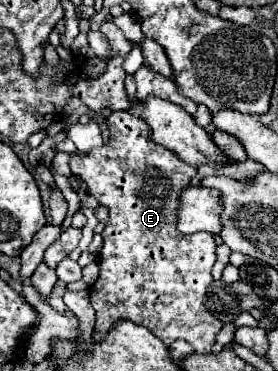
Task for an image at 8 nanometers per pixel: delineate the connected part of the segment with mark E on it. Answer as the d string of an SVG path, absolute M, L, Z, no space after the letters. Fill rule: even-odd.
M113 112L107 118L107 124L111 132L109 144L103 144L99 150L91 150L87 156L71 154L69 162L71 172L79 174L79 178L89 186L89 194L109 208L109 220L101 234L101 272L97 282L89 288L89 300L97 312L95 332L105 336L119 320L131 320L133 324L143 324L151 330L165 346L183 338L195 348L195 352L209 354L217 332L223 328L223 322L207 312L203 304L207 286L213 282L211 266L215 264L215 240L205 234L185 236L175 228L179 216L179 192L189 186L197 170L179 160L165 146L153 142L151 128L145 120L135 118L129 112Z

